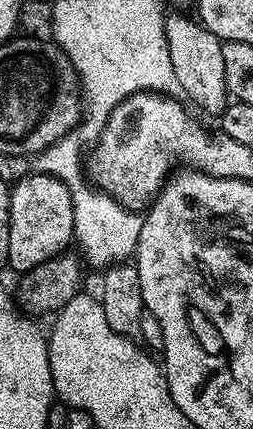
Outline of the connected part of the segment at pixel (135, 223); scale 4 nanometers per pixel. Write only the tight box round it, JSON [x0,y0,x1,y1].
[35,146,143,268]

